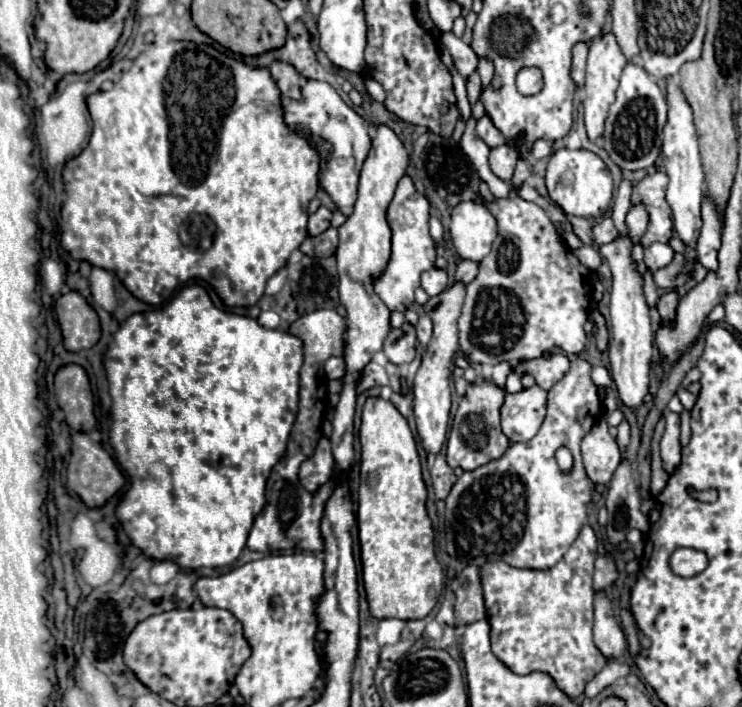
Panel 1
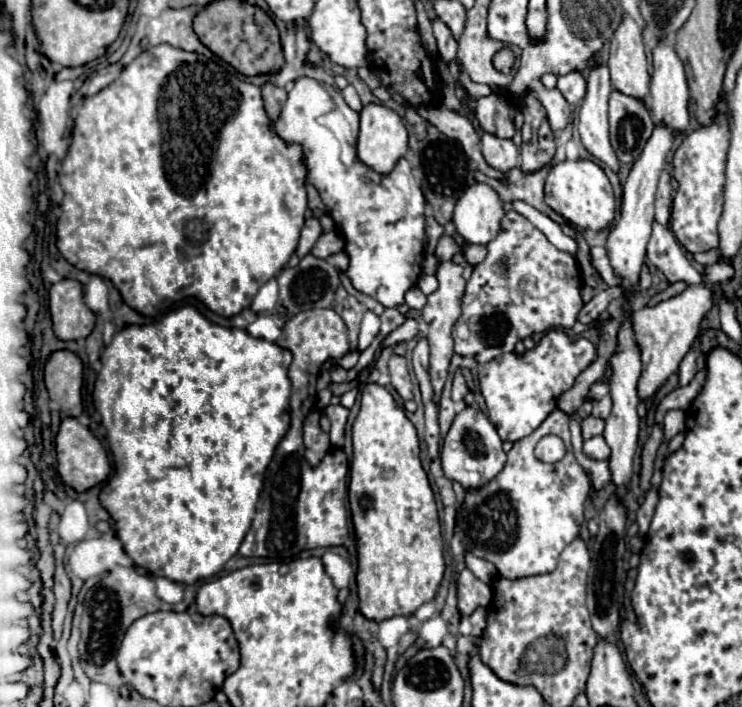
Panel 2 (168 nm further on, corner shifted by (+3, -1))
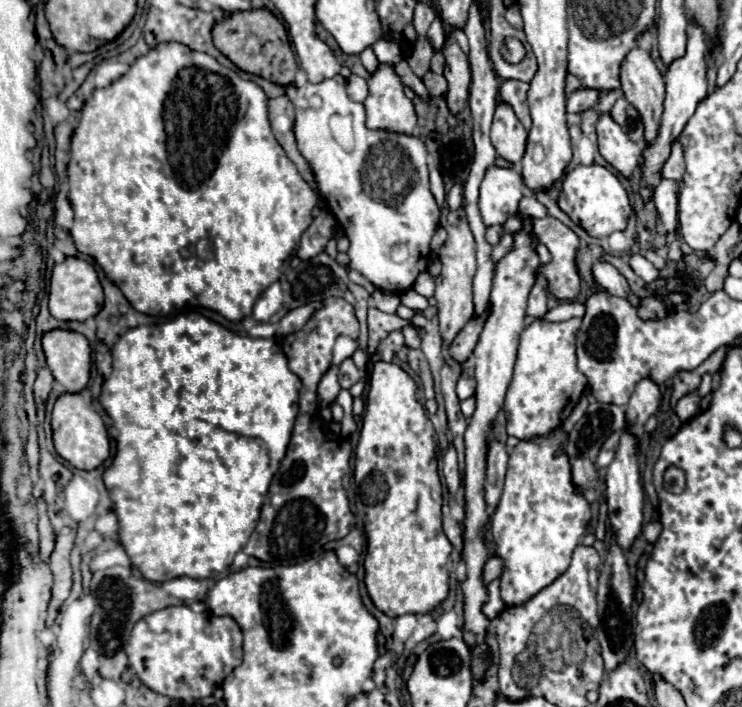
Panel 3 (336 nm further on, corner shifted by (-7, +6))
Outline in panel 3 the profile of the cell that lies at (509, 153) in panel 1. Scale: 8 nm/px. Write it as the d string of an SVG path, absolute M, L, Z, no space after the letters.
M498 104L492 122L492 134L490 134L490 140L498 156L502 156L512 164L520 164L526 148L526 138L528 134L524 126L518 122L518 118L514 116L512 108L508 104Z

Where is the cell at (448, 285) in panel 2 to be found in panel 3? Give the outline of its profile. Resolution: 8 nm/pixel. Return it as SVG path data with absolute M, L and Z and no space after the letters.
M458 208L456 212L448 212L446 218L446 232L448 238L440 250L440 262L442 262L442 274L436 278L436 306L438 306L438 320L440 320L440 334L444 340L444 348L452 344L452 340L458 336L458 332L466 326L466 322L474 314L474 302L472 302L472 280L476 274L476 242L468 228L466 212L464 208Z

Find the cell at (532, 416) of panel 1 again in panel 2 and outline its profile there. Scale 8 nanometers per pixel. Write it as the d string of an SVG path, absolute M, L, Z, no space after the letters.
M552 329L522 355L512 351L478 365L480 391L500 439L514 443L534 433L550 411L556 409L558 397L574 385L576 377L594 361L594 357L596 349L588 339L572 339L566 331Z

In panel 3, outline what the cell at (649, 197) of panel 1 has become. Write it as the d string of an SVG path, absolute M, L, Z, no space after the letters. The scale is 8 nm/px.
M674 142L672 146L672 154L668 158L668 162L664 164L664 170L662 170L662 176L668 178L668 180L676 180L676 184L682 182L682 176L684 176L684 156L682 156L682 148L678 142Z

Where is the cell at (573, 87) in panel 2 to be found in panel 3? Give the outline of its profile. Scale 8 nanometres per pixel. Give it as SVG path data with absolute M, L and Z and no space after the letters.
M580 88L576 92L572 92L568 96L568 102L566 102L566 108L568 112L582 112L590 106L594 106L598 102L598 90L594 88Z

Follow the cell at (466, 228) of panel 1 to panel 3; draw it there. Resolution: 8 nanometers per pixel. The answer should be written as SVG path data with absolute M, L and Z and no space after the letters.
M488 168L480 184L480 216L486 226L500 226L516 210L518 202L524 196L524 180L520 172L512 168Z

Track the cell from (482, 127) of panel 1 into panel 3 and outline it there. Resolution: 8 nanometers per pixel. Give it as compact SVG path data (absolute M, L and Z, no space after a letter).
M506 80L500 84L500 102L512 106L516 118L522 122L522 126L528 130L530 128L530 112L528 112L528 102L526 102L526 92L528 84L518 82L518 80Z

